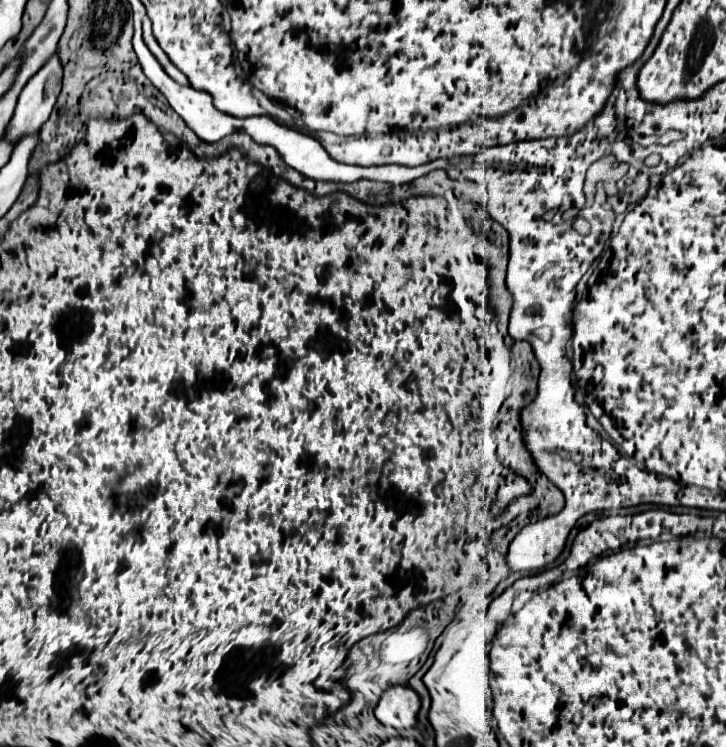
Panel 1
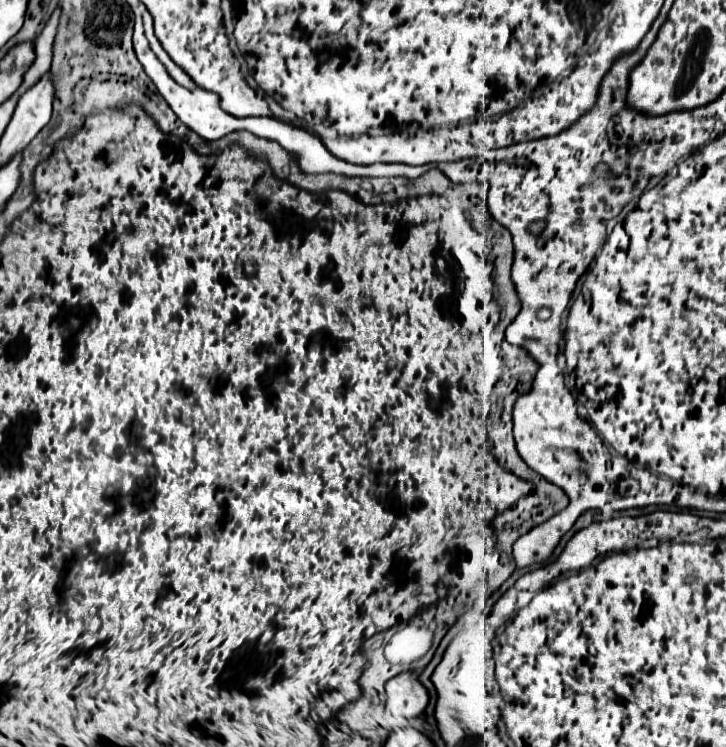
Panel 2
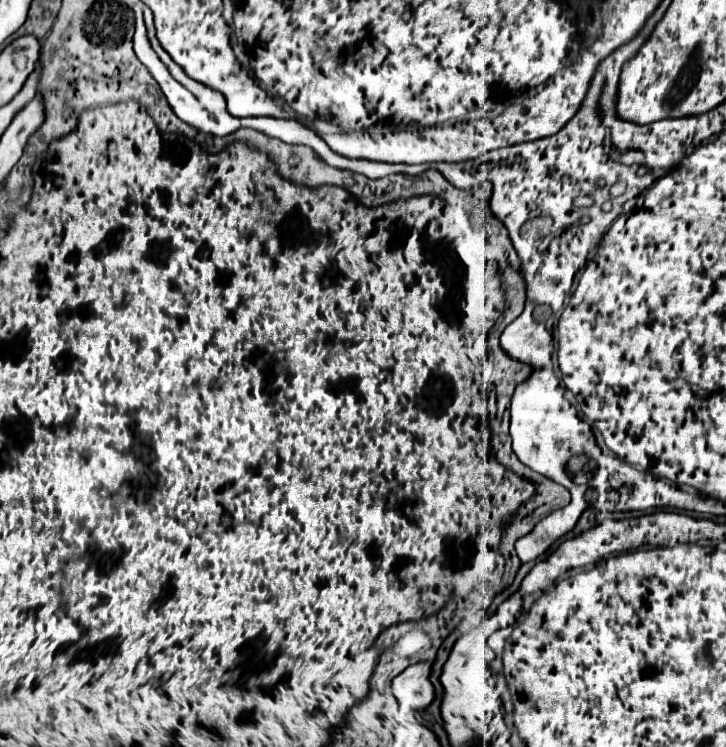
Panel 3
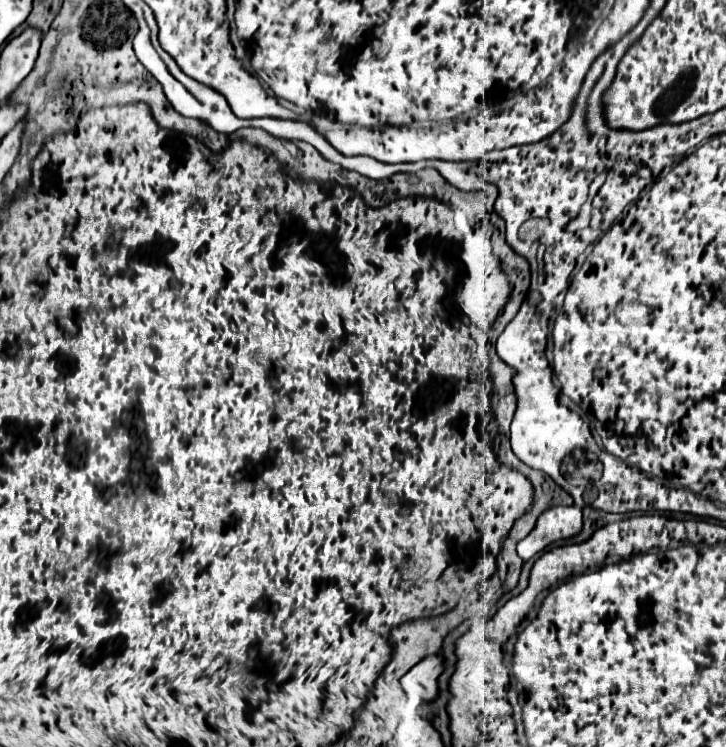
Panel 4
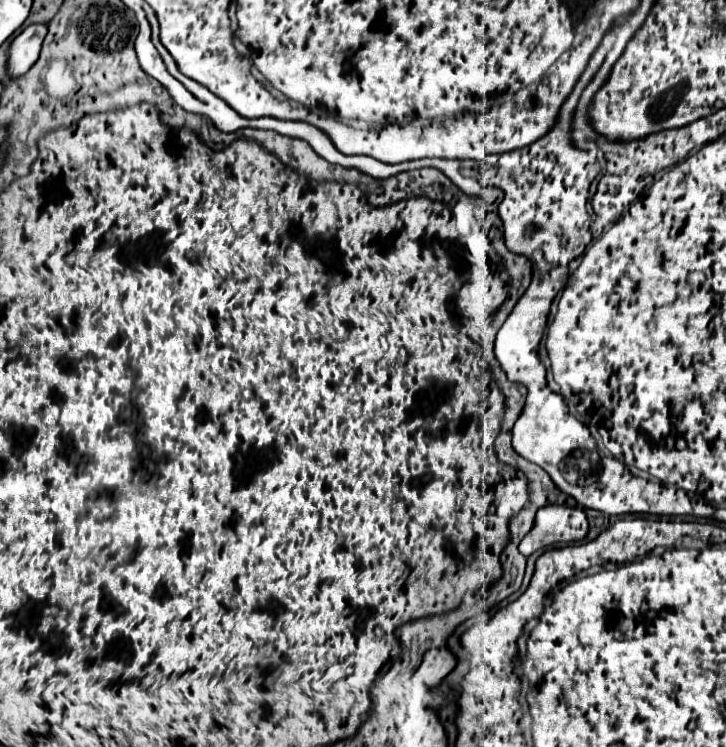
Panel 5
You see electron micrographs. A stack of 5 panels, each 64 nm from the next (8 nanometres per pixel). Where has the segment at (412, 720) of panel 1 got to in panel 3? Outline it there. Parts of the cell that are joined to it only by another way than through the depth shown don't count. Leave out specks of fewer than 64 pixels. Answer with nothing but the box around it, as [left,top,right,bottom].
[392,662,434,712]

